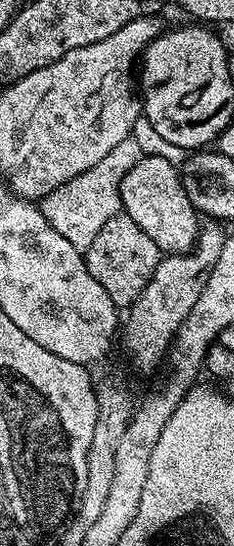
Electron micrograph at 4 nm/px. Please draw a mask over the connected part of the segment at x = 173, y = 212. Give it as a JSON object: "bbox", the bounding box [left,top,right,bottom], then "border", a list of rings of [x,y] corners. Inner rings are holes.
{"bbox":[121,155,199,254],"border":[[[144,155],[123,176],[121,181],[121,209],[165,254],[186,254],[197,244],[199,213],[192,206],[184,191],[182,175],[178,167],[163,160],[160,156]]]}

